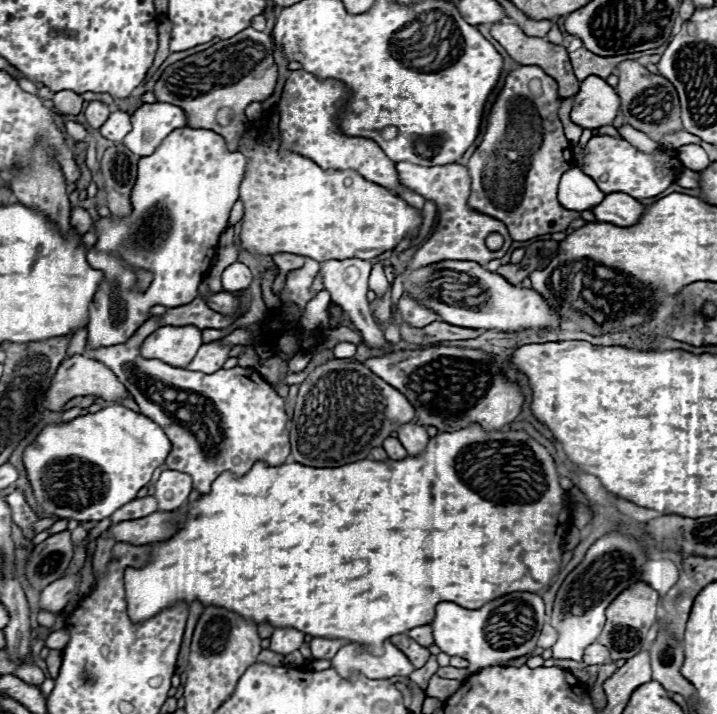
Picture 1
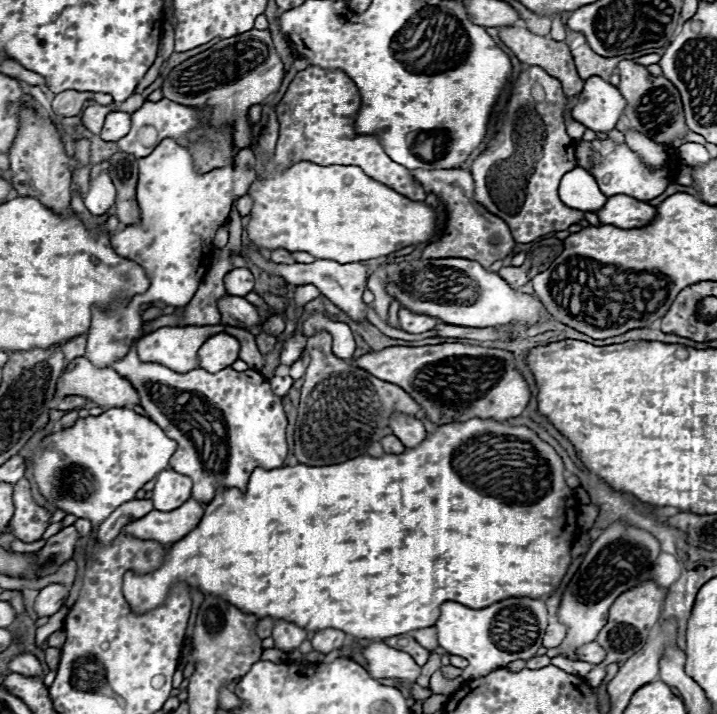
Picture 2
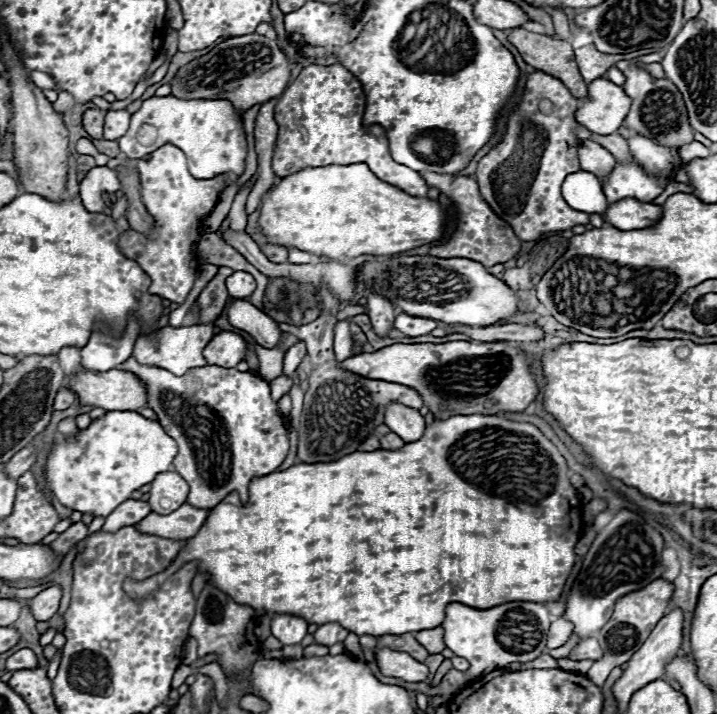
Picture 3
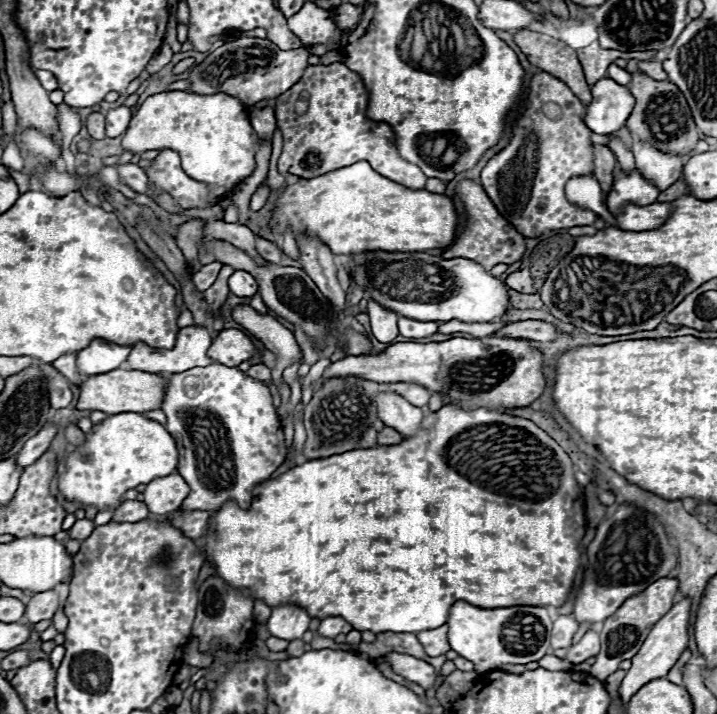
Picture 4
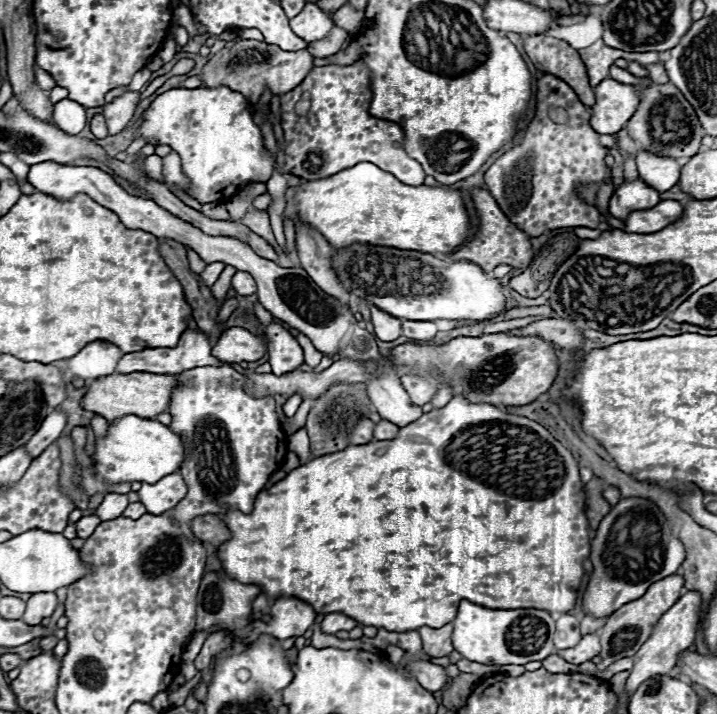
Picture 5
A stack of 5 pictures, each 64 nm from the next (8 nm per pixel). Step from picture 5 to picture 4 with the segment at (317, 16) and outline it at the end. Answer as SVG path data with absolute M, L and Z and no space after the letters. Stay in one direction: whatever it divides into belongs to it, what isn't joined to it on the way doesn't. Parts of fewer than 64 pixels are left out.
M306 2L300 12L290 16L288 28L304 42L306 48L314 44L326 44L338 32L332 10L318 8L314 2Z

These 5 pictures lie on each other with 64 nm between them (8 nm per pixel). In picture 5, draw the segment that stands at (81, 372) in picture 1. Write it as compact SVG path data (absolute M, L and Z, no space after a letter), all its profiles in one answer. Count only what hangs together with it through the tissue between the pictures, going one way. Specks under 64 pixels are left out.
M132 372L132 374L110 374L98 378L88 384L88 392L82 398L82 406L92 410L112 424L122 416L140 416L140 418L156 418L166 412L170 406L172 390L178 386L176 376L150 376L150 372Z

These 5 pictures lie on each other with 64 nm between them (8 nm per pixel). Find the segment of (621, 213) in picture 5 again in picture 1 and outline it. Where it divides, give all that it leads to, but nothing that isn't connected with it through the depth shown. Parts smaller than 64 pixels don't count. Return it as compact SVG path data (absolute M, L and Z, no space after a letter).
M592 136L586 144L584 162L580 168L584 170L584 174L588 174L598 184L598 188L604 194L624 192L636 200L644 200L644 198L658 196L670 184L674 184L674 180L678 178L678 174L682 170L682 162L676 158L676 154L670 154L670 152L664 152L664 154L652 158L644 152L638 152L634 146L630 146L622 138Z

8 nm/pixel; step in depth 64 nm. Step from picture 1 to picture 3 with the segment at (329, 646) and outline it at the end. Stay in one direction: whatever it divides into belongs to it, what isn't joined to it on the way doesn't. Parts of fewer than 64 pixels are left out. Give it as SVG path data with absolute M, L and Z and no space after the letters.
M328 622L328 624L322 624L318 626L318 630L314 632L314 638L318 644L324 644L324 646L332 646L340 640L344 640L348 636L348 630L342 628L340 624L334 624L334 622Z

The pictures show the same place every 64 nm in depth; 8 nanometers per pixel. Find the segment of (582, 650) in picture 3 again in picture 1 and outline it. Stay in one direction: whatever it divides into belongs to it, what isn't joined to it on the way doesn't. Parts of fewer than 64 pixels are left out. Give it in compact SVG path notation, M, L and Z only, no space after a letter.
M594 642L584 650L584 662L588 666L598 666L598 664L606 664L610 660L610 652L606 646Z

